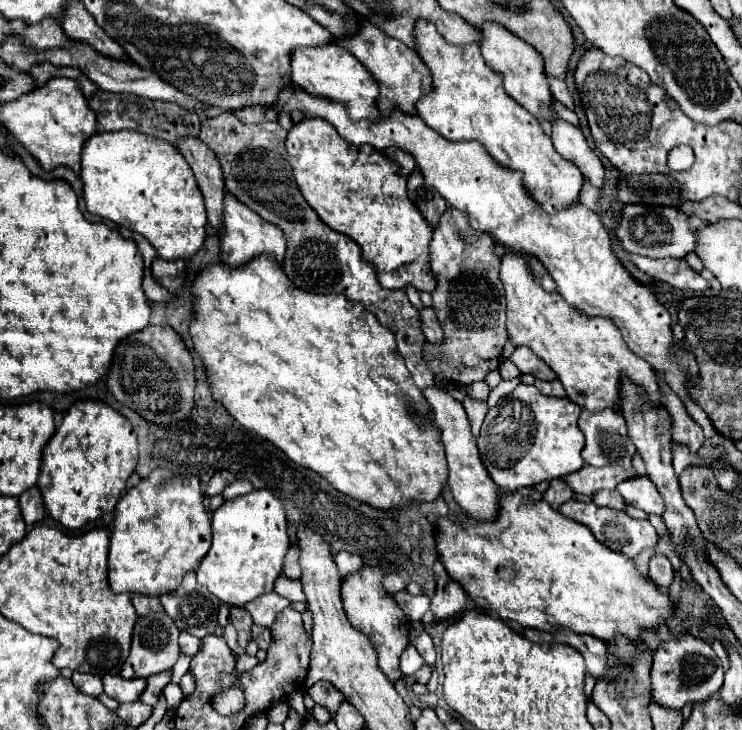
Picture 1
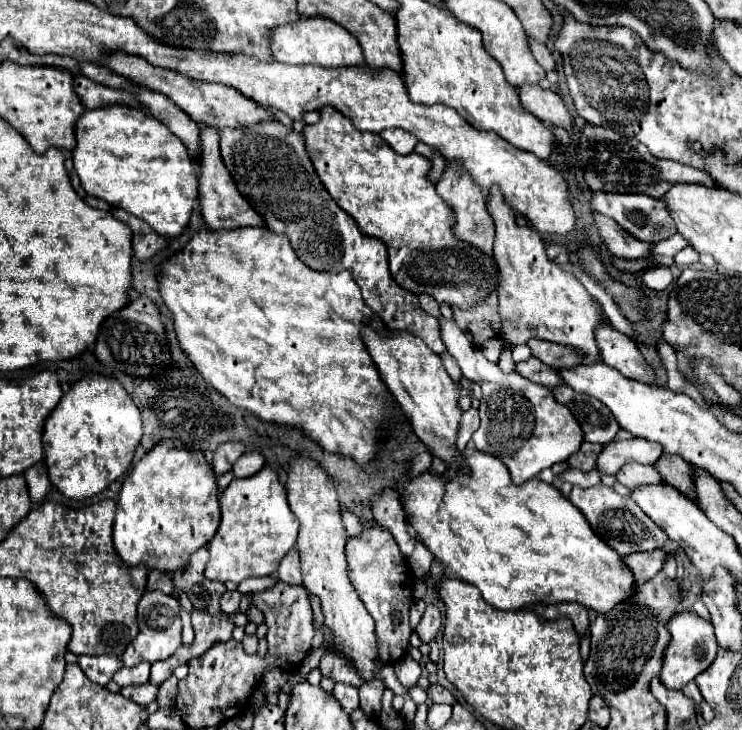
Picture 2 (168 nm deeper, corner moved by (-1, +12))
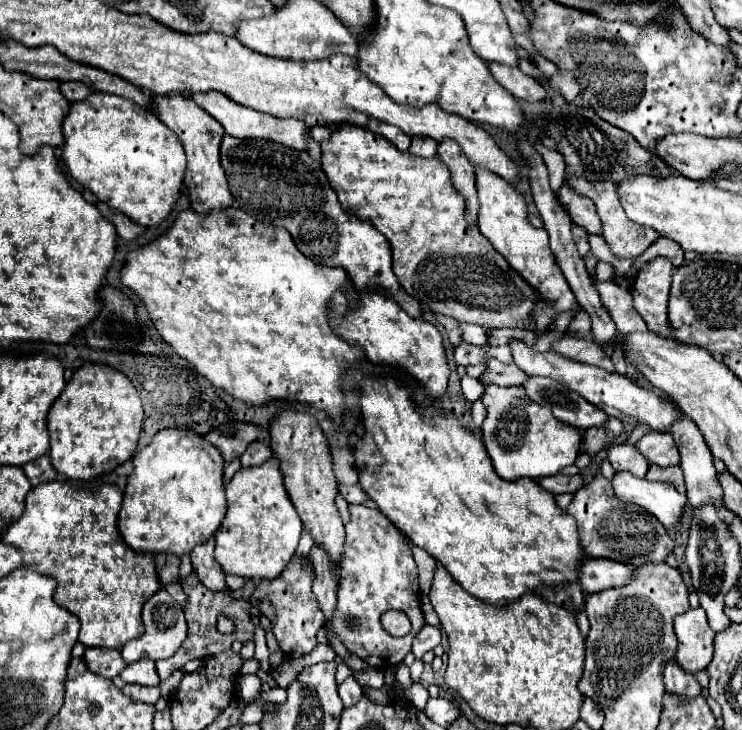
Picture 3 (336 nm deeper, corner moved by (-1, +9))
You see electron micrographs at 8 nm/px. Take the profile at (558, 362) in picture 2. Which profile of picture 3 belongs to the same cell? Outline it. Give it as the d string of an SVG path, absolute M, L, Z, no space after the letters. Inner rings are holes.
M561 337L551 345L553 353L559 353L567 359L589 363L595 367L601 367L605 371L615 371L609 355L591 339L575 339L575 337Z

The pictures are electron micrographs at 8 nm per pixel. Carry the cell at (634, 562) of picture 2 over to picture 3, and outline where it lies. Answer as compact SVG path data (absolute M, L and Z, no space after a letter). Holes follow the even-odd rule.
M587 559L581 567L581 589L587 593L605 591L609 587L623 587L635 575L633 565L625 565L613 559Z

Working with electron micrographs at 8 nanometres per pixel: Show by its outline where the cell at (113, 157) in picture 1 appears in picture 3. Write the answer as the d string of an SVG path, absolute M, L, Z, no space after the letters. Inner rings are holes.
M95 91L91 99L87 99L87 103L71 103L71 111L63 121L63 135L63 159L69 167L69 175L77 183L81 183L83 189L89 189L99 201L121 211L143 227L157 227L169 217L173 205L181 195L187 163L179 137L165 123L161 123L157 115L143 107L139 109L129 99Z

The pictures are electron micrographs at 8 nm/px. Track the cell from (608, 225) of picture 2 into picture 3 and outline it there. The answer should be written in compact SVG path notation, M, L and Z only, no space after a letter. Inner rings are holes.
M563 185L559 189L559 199L561 203L569 209L571 213L571 219L575 225L583 227L587 233L591 235L603 235L603 225L601 225L601 219L595 211L595 205L587 199L587 197L579 197L579 195L573 195L571 189L567 189L567 185Z

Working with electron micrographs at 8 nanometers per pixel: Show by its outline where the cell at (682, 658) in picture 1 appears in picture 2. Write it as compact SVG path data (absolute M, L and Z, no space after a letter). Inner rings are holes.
M679 612L669 622L667 628L671 632L671 642L665 648L663 668L661 668L661 682L671 690L681 690L689 680L693 680L697 674L703 672L703 668L709 668L709 664L715 660L717 654L717 640L713 634L713 626L709 620L701 618L695 612Z

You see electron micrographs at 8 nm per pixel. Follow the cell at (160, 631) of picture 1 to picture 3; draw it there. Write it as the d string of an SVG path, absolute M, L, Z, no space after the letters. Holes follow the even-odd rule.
M159 589L143 605L143 625L145 625L145 633L141 637L133 639L131 643L127 643L121 649L121 655L123 655L125 663L135 663L139 659L151 659L151 661L169 659L181 647L181 643L183 643L183 639L187 635L187 623L185 623L183 607L179 603L175 605L175 599L165 589Z

